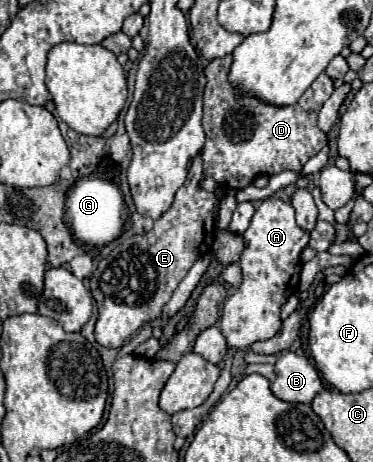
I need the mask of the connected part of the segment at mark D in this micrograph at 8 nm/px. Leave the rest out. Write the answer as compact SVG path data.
M224 56L224 58L210 60L210 64L204 68L204 74L208 80L206 88L204 88L204 116L202 116L206 144L200 152L202 162L204 162L204 176L212 176L220 186L226 186L230 190L244 190L260 174L274 176L282 170L294 170L300 174L306 160L312 158L314 154L318 154L326 142L326 134L316 126L316 118L318 118L322 104L334 92L332 80L328 78L328 74L320 74L296 104L278 108L278 106L264 104L256 98L240 96L238 92L234 92L234 88L228 82L230 64L232 64L232 56Z

